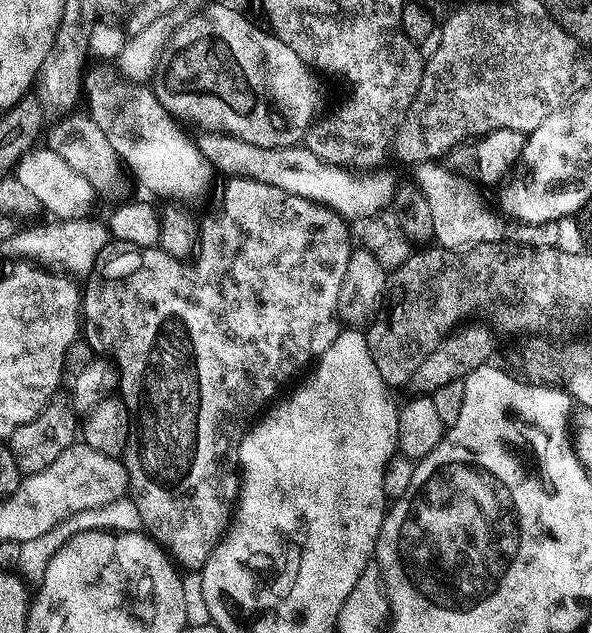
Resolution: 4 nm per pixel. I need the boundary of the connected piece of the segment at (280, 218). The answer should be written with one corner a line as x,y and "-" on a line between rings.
228,178
226,182
219,212
198,224
197,254
193,261
175,259
158,246
121,249
125,251
119,251
108,259
100,258
86,276
87,284
81,287
81,319
90,320
90,331
100,333
102,330
103,336
110,336
118,348
117,354
113,356
117,364
117,383
119,387
123,386
121,398
131,418
127,444
121,456
123,468
127,471
129,497
137,505
137,513
141,513
146,534
184,572
202,572
205,561
209,561
209,553
213,553
231,523
241,478
237,470
237,452
249,424
280,394
279,386
286,379
293,378
299,367
306,368
312,361
318,360
339,336
341,320
336,312
337,293
341,291
345,265
349,265
353,250
353,236
348,220
335,211
262,181

